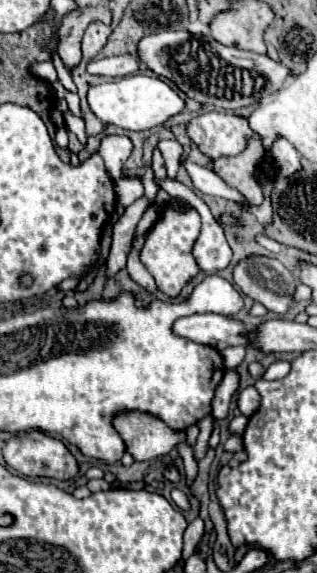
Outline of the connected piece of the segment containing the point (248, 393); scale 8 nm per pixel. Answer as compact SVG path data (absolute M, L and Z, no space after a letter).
M248 386L248 388L240 390L240 394L238 394L238 410L244 416L252 416L258 406L260 406L260 394L258 394L258 390L254 386Z

